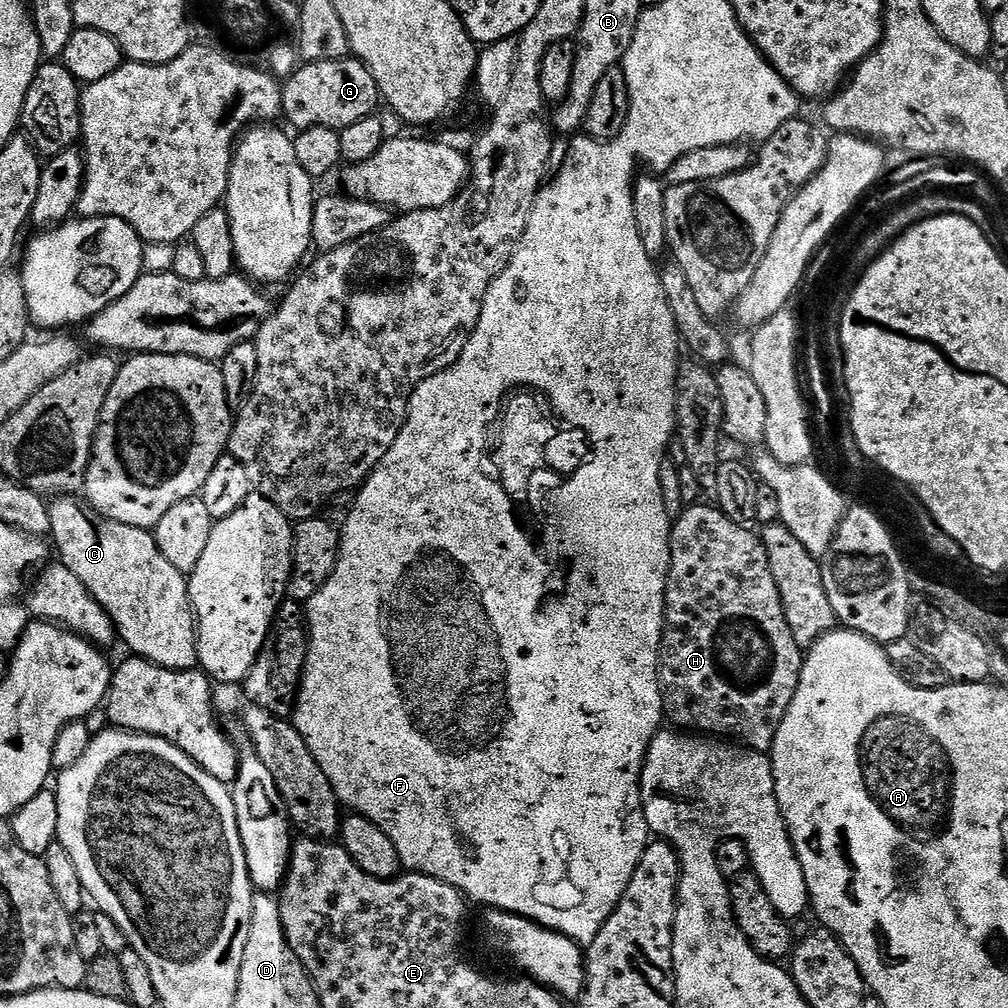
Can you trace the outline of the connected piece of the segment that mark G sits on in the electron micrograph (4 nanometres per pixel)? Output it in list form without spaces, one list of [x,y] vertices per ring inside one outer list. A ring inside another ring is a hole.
[[[355,58],[331,60],[330,62],[314,62],[313,64],[301,63],[292,75],[283,81],[282,106],[284,107],[283,119],[288,119],[293,124],[293,129],[313,128],[326,126],[337,130],[358,122],[358,118],[366,118],[377,111],[376,103],[381,103],[382,97],[370,70]]]

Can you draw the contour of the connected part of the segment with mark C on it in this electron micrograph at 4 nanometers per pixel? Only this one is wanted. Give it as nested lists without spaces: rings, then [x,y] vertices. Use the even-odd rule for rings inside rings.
[[[72,494],[57,496],[48,505],[50,516],[51,543],[58,555],[59,563],[64,564],[70,574],[75,574],[78,582],[90,590],[90,594],[106,610],[114,622],[116,635],[129,648],[132,656],[141,656],[151,664],[170,670],[191,672],[198,664],[196,645],[196,616],[192,612],[192,600],[188,597],[188,576],[174,570],[170,562],[158,550],[155,535],[149,529],[126,526],[100,515],[86,507],[83,499]]]

